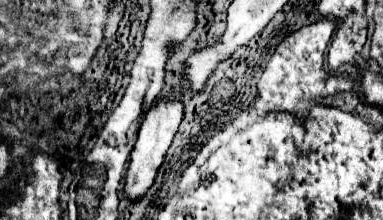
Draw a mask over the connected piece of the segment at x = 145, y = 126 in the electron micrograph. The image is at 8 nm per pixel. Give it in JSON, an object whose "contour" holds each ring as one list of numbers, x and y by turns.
{"contour":[[179,92,179,96,175,100,169,100,169,98,163,98,159,100,157,104,153,104,147,114,145,114,145,120,141,124,141,130,139,130,139,140,131,152,131,164,129,164,129,170,127,170,127,182,125,182,125,194,131,198,131,200,137,200,141,198,149,186,155,182,155,176,157,176,157,170,159,166,163,164,163,158,171,146,171,140,179,128,183,120,183,94]]}

